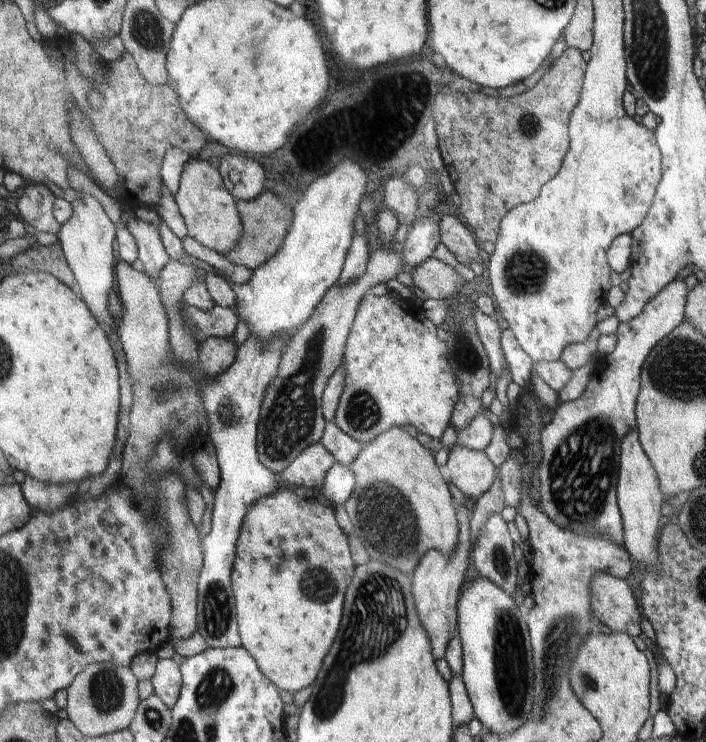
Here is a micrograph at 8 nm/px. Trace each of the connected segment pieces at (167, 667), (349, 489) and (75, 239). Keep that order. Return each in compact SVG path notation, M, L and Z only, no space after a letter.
M160 659L152 681L154 694L160 696L170 709L174 709L184 681L180 665L172 659Z
M335 463L321 485L321 492L334 504L344 505L357 488L357 477L349 467Z
M77 192L78 199L71 204L74 206L73 216L62 224L58 234L61 248L73 269L77 282L80 284L82 298L92 309L92 313L99 322L105 322L107 326L113 324L111 309L109 308L109 295L115 284L115 239L116 224L109 220L103 206L95 196L87 192Z

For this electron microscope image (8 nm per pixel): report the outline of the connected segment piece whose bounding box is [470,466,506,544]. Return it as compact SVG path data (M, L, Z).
M498 468L498 475L496 476L496 482L493 483L493 486L491 487L491 490L488 490L481 498L476 499L475 508L473 509L472 515L471 515L471 532L472 532L472 543L475 544L476 540L478 539L478 536L480 535L480 532L484 529L484 524L488 521L488 516L491 513L500 513L503 512L503 508L506 506L506 494L504 491L504 488L502 487L502 480L499 476L499 470Z

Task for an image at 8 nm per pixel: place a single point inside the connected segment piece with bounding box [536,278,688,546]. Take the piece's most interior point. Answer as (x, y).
(580, 447)

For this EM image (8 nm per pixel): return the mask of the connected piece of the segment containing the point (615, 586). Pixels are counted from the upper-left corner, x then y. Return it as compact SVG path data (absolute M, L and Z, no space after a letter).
M596 573L590 582L590 607L595 618L613 633L639 636L640 612L627 583L605 573Z

